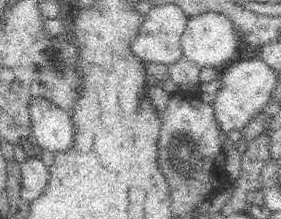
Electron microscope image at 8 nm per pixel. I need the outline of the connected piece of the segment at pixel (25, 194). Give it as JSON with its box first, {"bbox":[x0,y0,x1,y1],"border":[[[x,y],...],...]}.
{"bbox":[20,153,47,202],"border":[[[20,153],[20,197],[27,202],[35,198],[46,183],[47,166],[35,156]]]}

